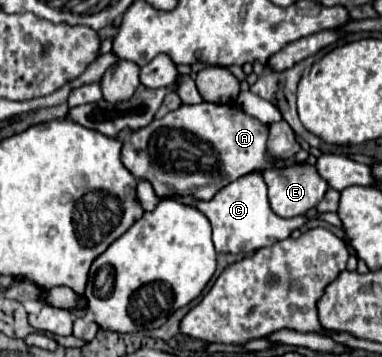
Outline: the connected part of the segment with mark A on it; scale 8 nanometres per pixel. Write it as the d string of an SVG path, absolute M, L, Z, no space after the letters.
M209 101L181 105L163 119L155 119L145 129L133 131L123 141L123 165L137 177L153 185L157 197L197 197L209 201L217 189L237 181L245 173L283 169L287 159L269 159L267 153L269 125L247 115L237 103L215 105Z

